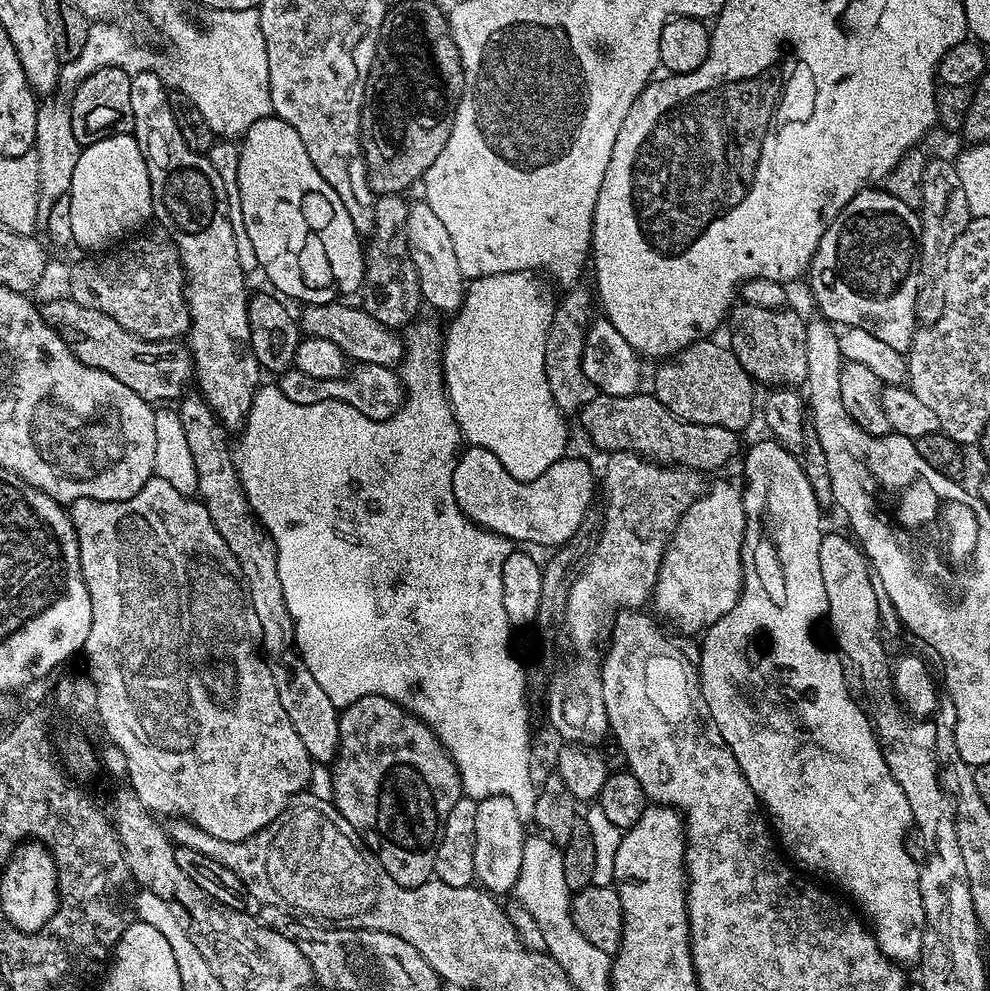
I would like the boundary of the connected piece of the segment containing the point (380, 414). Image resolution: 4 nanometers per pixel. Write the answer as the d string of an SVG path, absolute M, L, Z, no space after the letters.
M361 364L338 378L310 378L310 374L302 374L295 366L286 372L279 373L278 387L290 402L313 404L337 400L354 406L354 410L362 410L362 414L371 420L388 420L400 409L406 399L404 385L397 373L387 364Z

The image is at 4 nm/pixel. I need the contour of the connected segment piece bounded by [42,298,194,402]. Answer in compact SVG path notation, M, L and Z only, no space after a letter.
M71 298L63 299L52 300L48 305L43 305L42 315L50 327L66 342L66 346L76 355L76 359L94 370L102 370L106 374L118 378L118 382L122 382L122 386L130 386L130 390L134 390L134 394L138 394L138 398L149 402L157 402L156 400L173 400L174 402L185 395L184 387L188 383L191 385L194 380L192 354L188 350L187 343L181 342L179 339L147 340L138 338L138 334L130 334L130 330L118 326L118 322L114 322L114 318L110 318L110 314L102 314L102 310L90 310L86 306L74 302Z

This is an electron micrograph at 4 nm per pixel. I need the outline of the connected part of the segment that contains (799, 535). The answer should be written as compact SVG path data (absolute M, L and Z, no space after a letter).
M771 438L758 441L749 450L748 457L744 460L742 495L746 510L746 530L742 546L744 582L734 610L730 610L730 614L726 614L718 622L714 622L714 626L710 626L703 633L704 644L699 645L700 659L698 661L702 698L706 698L706 706L714 718L726 746L730 746L746 782L750 782L750 790L754 790L756 799L760 801L763 811L770 821L770 827L778 837L783 851L801 869L809 868L809 870L804 870L809 873L821 872L822 875L837 880L856 899L857 905L855 904L855 907L863 913L867 923L874 926L874 935L878 946L886 953L889 960L901 966L908 966L911 960L912 963L919 961L920 954L924 951L924 907L920 897L921 865L908 853L908 848L904 845L904 835L907 834L908 828L913 827L910 802L906 802L906 794L902 794L902 786L898 786L898 782L894 782L894 774L890 774L890 766L886 766L884 749L880 747L880 741L876 739L876 730L872 726L872 721L868 719L867 711L862 707L861 701L857 697L856 701L848 693L848 684L844 681L845 665L842 663L841 657L835 651L832 653L820 648L819 642L812 637L812 627L819 620L821 623L828 615L826 582L822 582L822 566L818 562L818 546L824 537L822 527L820 528L822 505L814 498L814 490L810 490L810 482L804 473L801 457L797 453L786 450L777 440Z

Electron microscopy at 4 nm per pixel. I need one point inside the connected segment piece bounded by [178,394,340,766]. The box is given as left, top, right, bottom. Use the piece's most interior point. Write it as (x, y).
(316, 720)

